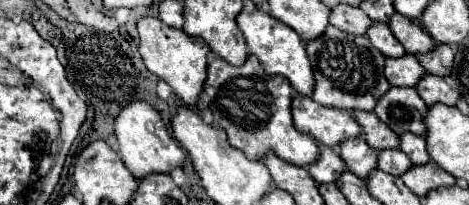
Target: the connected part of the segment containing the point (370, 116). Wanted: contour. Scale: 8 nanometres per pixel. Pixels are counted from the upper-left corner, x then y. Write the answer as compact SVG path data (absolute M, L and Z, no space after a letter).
M353 112L355 120L363 128L363 138L367 144L375 150L387 150L387 148L399 148L399 136L387 128L373 112Z

